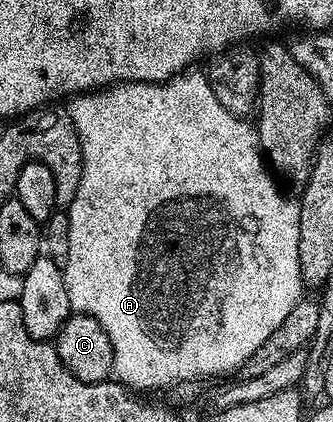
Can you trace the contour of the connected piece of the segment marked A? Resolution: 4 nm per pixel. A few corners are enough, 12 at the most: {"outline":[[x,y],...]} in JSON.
{"outline":[[205,72],[69,98],[62,266],[131,391],[237,374],[300,211]]}

